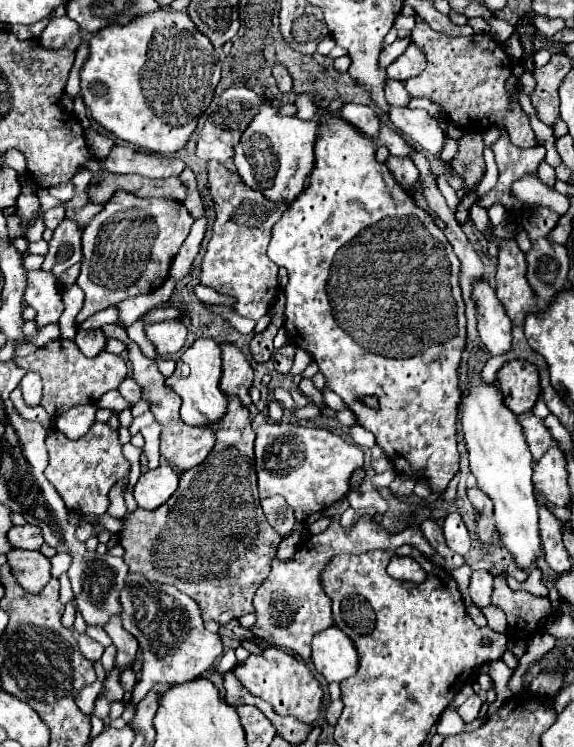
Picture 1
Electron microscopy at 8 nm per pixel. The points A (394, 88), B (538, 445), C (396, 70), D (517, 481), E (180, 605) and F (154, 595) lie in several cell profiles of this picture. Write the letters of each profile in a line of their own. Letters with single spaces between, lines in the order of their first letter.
A
B
C
D
E F

